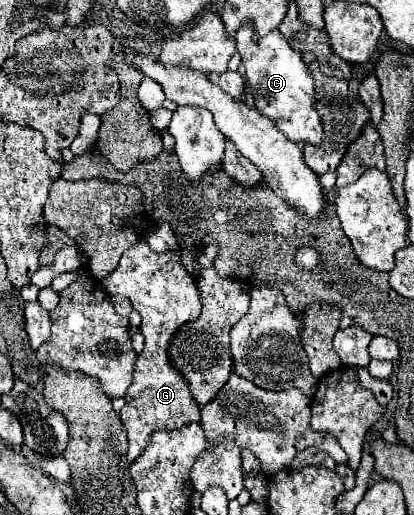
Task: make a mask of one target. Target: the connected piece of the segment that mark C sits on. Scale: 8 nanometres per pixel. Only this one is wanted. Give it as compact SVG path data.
M246 24L238 30L236 46L242 56L242 64L246 70L246 80L250 94L254 96L256 110L262 116L270 118L274 126L296 144L312 144L320 146L324 140L324 122L316 112L316 94L314 94L314 76L310 64L304 62L302 52L294 50L288 40L278 32L270 32L262 40L252 38L252 26Z

